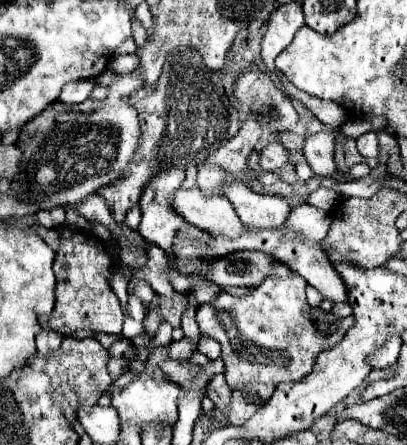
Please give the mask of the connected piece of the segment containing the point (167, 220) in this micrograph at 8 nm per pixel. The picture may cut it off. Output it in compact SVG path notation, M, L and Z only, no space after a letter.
M175 168L163 170L159 176L155 176L147 184L147 188L145 188L145 192L143 192L141 200L139 200L139 208L141 208L141 214L143 214L141 216L141 224L139 224L139 232L141 232L141 236L147 242L163 248L165 252L173 250L173 242L177 238L177 232L181 232L181 230L189 232L189 236L193 238L193 242L195 242L195 236L207 236L203 230L195 228L187 220L181 220L181 216L177 216L177 212L173 212L173 208L169 208L169 200L173 200L173 192L181 186L183 180L185 180L185 170L175 170Z

